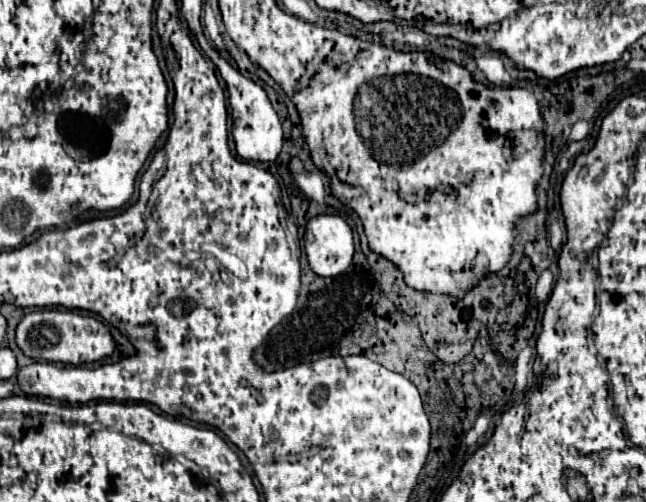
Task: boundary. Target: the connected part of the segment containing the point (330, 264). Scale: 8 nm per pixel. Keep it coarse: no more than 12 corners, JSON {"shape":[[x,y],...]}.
{"shape":[[341,216],[307,222],[305,252],[317,276],[339,276],[353,260]]}

